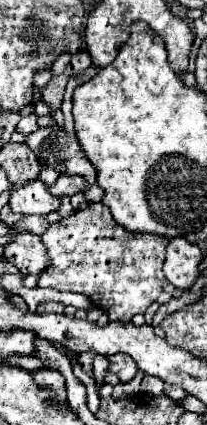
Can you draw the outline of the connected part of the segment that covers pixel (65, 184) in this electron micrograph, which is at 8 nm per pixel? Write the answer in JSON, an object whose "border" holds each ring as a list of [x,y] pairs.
{"border":[[[60,175],[54,185],[50,185],[50,191],[54,197],[72,197],[76,193],[84,193],[88,187],[86,181],[82,181],[80,175]]]}

